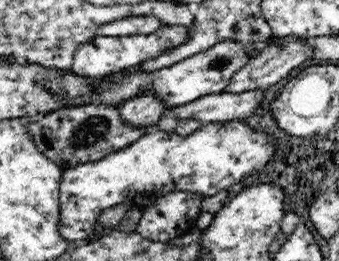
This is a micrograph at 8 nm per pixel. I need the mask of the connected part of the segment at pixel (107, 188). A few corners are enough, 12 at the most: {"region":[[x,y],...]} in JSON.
{"region":[[239,120],[157,129],[62,171],[59,233],[171,192],[219,193],[275,139]]}

